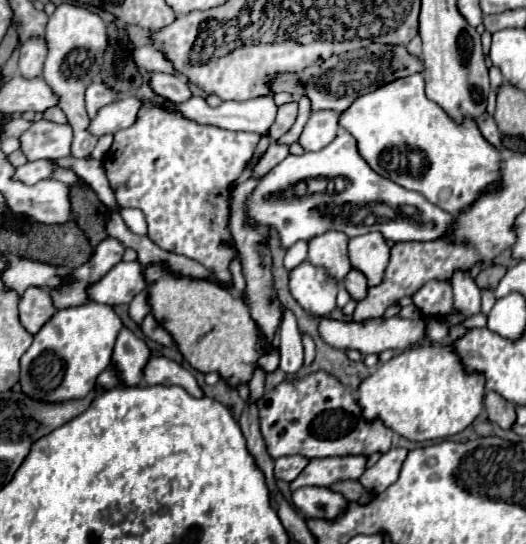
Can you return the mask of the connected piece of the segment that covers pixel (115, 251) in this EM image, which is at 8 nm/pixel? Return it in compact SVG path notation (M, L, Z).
M103 239L95 251L93 257L75 269L69 271L69 275L63 275L61 281L63 285L59 289L51 289L51 299L57 309L67 309L67 307L77 307L89 303L87 287L97 283L115 263L121 261L125 247L117 239Z

